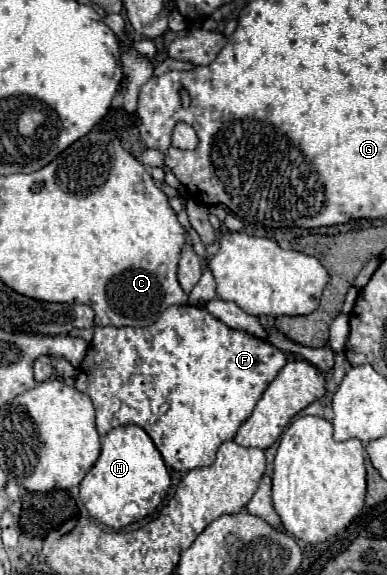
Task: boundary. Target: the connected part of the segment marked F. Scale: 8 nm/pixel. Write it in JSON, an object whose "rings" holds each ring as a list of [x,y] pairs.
{"rings":[[[170,306],[164,310],[164,314],[160,316],[158,322],[154,322],[152,326],[146,326],[146,328],[132,328],[132,326],[122,326],[122,328],[116,328],[116,326],[104,326],[104,328],[96,328],[94,332],[94,340],[90,342],[88,346],[88,352],[86,352],[86,358],[84,362],[80,364],[80,374],[76,378],[76,388],[84,394],[88,394],[94,402],[94,408],[96,408],[96,426],[98,426],[98,434],[104,436],[108,434],[112,428],[116,426],[124,426],[124,424],[138,424],[140,428],[146,430],[146,434],[152,438],[152,442],[156,444],[156,448],[160,450],[164,462],[168,468],[172,470],[194,470],[194,468],[204,468],[204,466],[210,466],[216,458],[216,450],[222,442],[226,440],[232,440],[236,430],[244,424],[244,420],[248,420],[248,416],[252,414],[256,402],[262,398],[264,390],[268,388],[268,384],[276,378],[276,374],[284,368],[286,364],[286,356],[282,350],[278,350],[276,346],[272,346],[270,342],[266,340],[256,340],[254,336],[246,334],[246,332],[240,332],[240,330],[234,330],[234,328],[228,328],[224,322],[216,320],[206,308],[202,306]]]}

